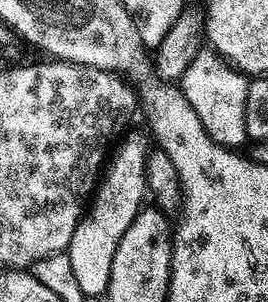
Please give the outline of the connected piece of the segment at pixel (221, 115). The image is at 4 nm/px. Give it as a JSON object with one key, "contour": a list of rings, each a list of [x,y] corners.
{"contour":[[[195,54],[194,60],[188,65],[188,69],[182,72],[180,91],[186,100],[196,109],[196,117],[200,117],[203,129],[221,147],[238,149],[238,146],[248,135],[248,123],[246,127],[246,102],[250,99],[250,87],[247,76],[235,71],[221,55]]]}

